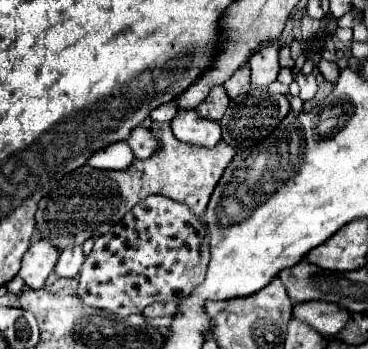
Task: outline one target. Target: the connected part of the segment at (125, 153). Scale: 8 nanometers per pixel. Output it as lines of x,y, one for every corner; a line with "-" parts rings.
115,142
91,156
87,162
91,168
99,170
127,170
135,160
135,154
131,152
127,142

